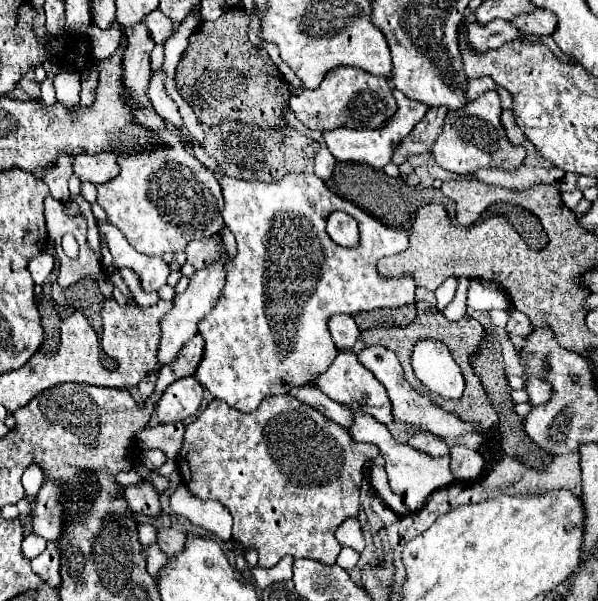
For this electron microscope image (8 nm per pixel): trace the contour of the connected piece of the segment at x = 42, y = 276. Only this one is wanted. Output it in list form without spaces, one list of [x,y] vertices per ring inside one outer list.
[[[40,253],[38,257],[34,257],[28,263],[30,275],[32,275],[32,279],[34,279],[36,285],[42,285],[46,281],[46,277],[52,273],[52,267],[54,267],[54,259],[48,253]]]

